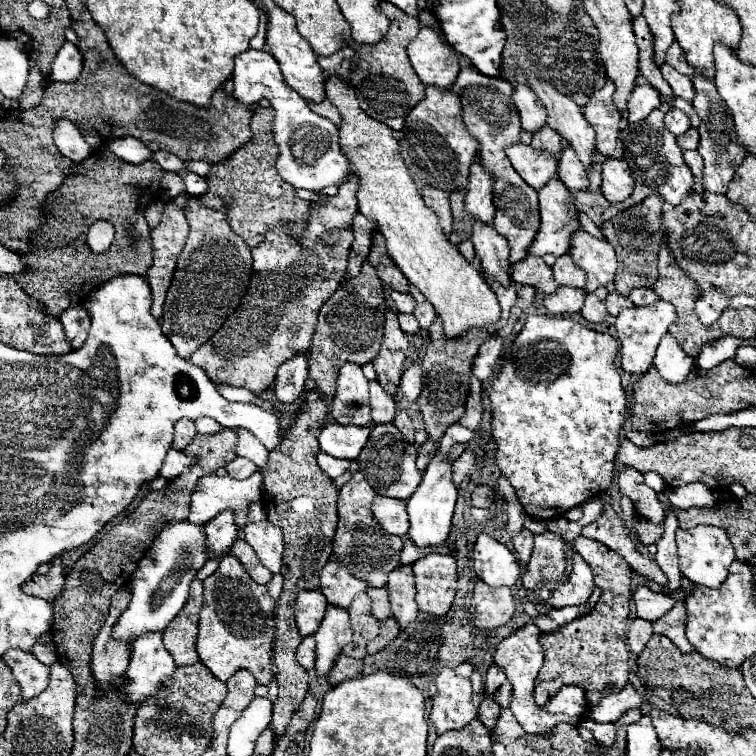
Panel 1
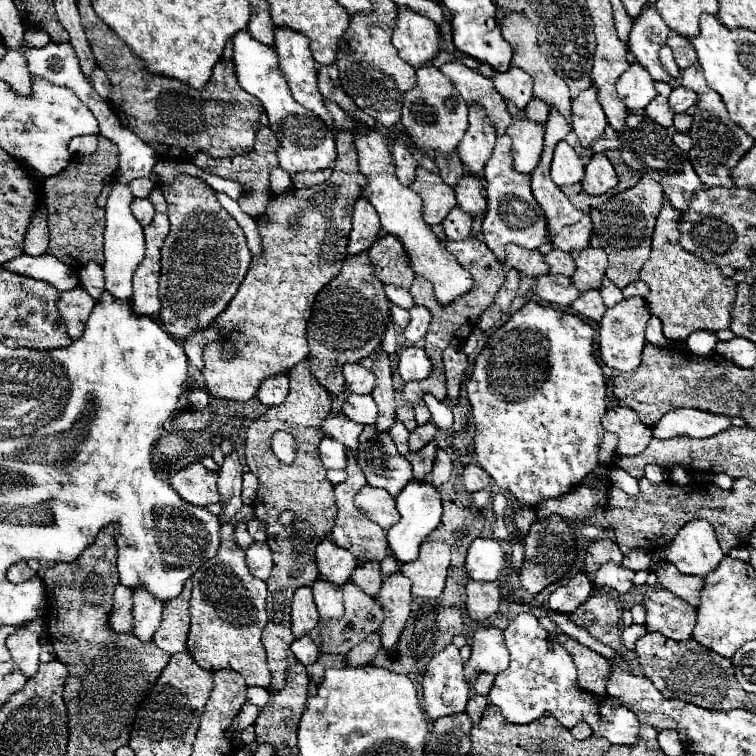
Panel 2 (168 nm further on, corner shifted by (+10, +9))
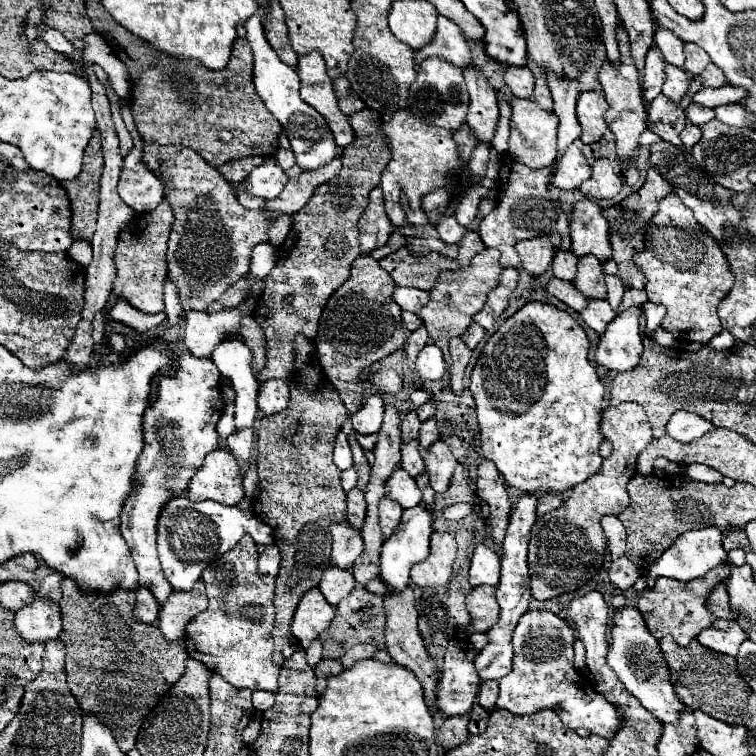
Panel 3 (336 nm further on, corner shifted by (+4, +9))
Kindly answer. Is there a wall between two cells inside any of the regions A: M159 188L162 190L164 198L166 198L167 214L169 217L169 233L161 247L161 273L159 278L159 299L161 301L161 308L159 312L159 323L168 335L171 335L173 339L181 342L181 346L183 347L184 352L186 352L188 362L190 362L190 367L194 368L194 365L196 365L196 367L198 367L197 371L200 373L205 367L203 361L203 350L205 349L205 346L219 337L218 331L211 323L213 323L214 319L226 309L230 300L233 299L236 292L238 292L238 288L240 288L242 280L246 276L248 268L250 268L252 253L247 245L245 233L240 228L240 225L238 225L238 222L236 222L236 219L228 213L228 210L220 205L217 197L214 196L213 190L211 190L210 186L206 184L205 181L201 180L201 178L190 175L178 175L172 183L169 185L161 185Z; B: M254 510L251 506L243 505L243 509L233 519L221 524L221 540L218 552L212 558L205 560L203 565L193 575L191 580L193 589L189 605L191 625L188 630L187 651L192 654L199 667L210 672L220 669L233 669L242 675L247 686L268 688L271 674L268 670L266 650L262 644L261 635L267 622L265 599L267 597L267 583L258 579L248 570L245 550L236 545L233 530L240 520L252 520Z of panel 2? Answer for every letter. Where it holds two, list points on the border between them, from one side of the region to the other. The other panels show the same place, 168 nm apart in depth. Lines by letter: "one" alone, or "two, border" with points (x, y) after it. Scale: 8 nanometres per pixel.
A: two, border (211, 324), (195, 330), (181, 342)
B: one

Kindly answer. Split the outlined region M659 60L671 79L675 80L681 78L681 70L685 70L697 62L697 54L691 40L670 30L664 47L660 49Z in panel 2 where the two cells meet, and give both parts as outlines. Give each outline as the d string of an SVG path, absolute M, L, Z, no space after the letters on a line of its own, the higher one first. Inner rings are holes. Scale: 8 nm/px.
M670 30L665 45L669 45L679 69L685 70L697 62L696 50L694 50L691 40L685 39Z
M664 44L664 47L660 49L659 60L663 69L667 71L672 80L681 78L681 69L678 68L669 45Z

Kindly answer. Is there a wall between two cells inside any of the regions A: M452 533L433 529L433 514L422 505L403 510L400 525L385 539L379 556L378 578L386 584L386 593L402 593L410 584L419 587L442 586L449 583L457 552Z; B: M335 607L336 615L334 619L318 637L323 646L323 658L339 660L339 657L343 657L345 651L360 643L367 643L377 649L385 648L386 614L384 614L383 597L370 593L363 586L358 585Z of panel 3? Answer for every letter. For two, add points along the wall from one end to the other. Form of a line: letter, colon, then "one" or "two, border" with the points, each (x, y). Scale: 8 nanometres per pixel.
A: two, border (434, 531), (429, 535), (428, 554), (410, 570), (411, 583)
B: one

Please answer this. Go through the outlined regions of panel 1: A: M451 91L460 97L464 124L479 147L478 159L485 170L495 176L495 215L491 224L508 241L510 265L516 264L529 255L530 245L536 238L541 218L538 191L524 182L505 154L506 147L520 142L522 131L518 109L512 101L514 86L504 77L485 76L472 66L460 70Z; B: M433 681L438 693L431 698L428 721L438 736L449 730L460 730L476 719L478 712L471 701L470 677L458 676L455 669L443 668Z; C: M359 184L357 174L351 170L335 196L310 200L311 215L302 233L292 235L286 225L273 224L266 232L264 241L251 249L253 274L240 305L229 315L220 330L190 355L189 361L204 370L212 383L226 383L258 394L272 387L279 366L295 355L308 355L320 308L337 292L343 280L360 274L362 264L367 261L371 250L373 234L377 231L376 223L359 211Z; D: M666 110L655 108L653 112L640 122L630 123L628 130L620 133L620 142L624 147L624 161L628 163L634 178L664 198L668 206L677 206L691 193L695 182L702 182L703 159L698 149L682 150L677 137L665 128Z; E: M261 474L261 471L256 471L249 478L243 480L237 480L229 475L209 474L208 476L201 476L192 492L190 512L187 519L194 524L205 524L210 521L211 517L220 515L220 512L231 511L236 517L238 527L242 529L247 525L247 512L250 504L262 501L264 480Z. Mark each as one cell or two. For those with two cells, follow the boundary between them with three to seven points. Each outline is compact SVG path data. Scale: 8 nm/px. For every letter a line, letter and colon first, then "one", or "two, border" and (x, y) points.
A: one
B: one
C: two, border (358, 210), (351, 223), (353, 239), (347, 257), (347, 276)
D: two, border (683, 151), (684, 162), (695, 181)
E: one

